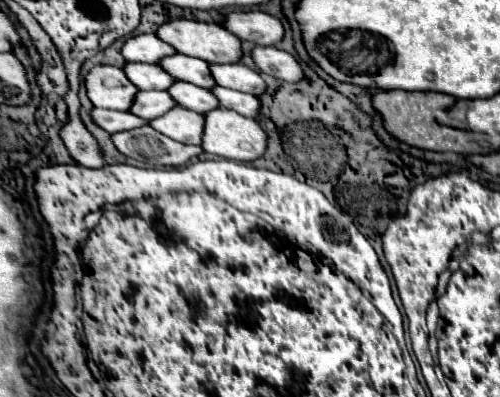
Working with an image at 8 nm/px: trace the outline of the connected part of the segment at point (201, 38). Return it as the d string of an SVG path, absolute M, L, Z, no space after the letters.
M177 18L165 22L155 32L163 42L171 44L179 54L195 56L205 62L239 62L241 42L221 24Z

